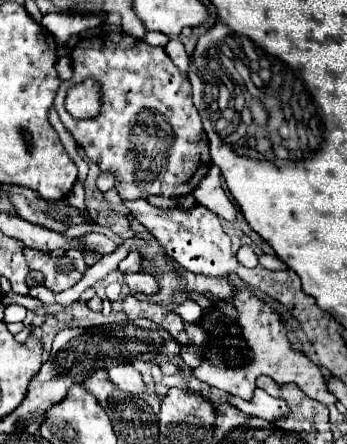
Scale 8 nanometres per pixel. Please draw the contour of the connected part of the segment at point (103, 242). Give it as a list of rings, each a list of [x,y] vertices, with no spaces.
[[[85,234],[85,236],[83,236],[83,242],[85,242],[87,248],[91,248],[91,250],[103,254],[103,256],[117,250],[117,244],[115,244],[111,238],[103,236],[103,234]]]

